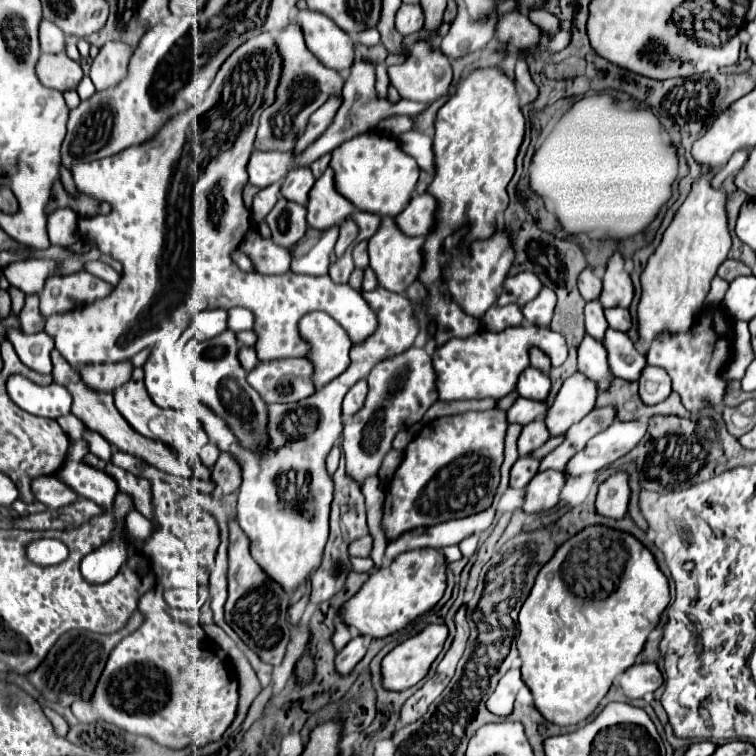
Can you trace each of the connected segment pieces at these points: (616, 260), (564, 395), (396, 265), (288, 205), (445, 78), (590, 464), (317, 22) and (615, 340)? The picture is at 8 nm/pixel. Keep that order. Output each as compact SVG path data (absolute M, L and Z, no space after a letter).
M614 252L608 258L606 272L602 276L602 292L600 292L600 304L604 308L628 308L632 298L634 298L634 286L624 270L624 260L620 252Z
M582 372L566 378L546 416L550 434L560 436L564 434L564 430L568 430L568 426L580 422L580 418L584 418L584 414L588 414L596 406L596 396L596 382Z
M384 218L378 232L370 238L370 246L368 246L370 268L374 270L378 284L390 292L406 294L406 288L416 280L416 274L418 274L418 268L422 262L420 246L422 246L420 238L410 238L410 236L402 234L392 218Z
M280 196L274 208L268 212L266 224L272 230L272 240L278 246L290 248L306 232L306 208Z
M414 42L408 62L390 66L387 71L390 84L398 94L414 102L430 104L444 96L452 84L452 68L444 54L440 54L438 48L428 50L428 46L420 46L420 42Z
M614 422L608 430L596 434L572 462L568 462L568 476L596 474L602 468L608 468L618 458L626 456L638 442L644 438L648 422Z
M304 8L296 12L294 20L298 20L304 30L308 50L320 62L324 62L324 66L336 72L348 70L352 66L354 62L352 40L330 18L324 18L324 14L316 14Z
M608 328L602 346L608 352L608 366L614 376L624 380L638 380L640 370L646 366L646 358L634 348L632 340L624 332Z

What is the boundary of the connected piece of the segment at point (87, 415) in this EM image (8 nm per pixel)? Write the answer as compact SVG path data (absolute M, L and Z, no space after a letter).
M52 350L52 352L50 352L50 358L52 358L52 366L54 366L54 370L52 370L54 382L68 388L68 392L70 392L72 398L74 398L74 402L72 402L72 414L78 416L90 430L102 434L102 436L104 436L112 446L116 446L118 450L124 450L124 452L128 452L128 454L134 454L134 456L142 458L144 462L148 462L148 464L152 464L152 466L156 466L156 468L160 468L160 470L164 470L164 472L170 472L170 474L180 474L180 472L182 472L182 470L178 470L178 458L176 458L176 454L174 454L174 450L172 450L170 446L166 446L164 442L158 442L158 440L152 440L152 438L146 438L146 436L138 434L138 432L126 422L126 418L124 418L122 414L118 414L118 410L116 410L116 406L114 406L112 394L96 392L96 390L88 388L88 386L82 382L80 374L68 364L68 360L66 360L58 350Z

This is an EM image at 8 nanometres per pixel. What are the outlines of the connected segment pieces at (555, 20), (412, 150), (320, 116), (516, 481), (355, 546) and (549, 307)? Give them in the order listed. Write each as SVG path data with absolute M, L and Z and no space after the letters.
M544 8L542 10L530 10L528 16L540 28L540 32L544 36L552 36L554 32L560 30L560 18L554 16L554 14L550 14L550 12L546 12Z
M404 132L400 138L400 148L410 154L420 168L434 174L434 160L432 160L432 138L424 132Z
M330 98L322 108L318 108L312 116L310 116L310 122L308 122L308 126L306 126L306 130L304 130L304 134L298 138L298 142L296 142L296 146L294 146L294 154L300 154L300 152L304 152L328 126L330 126L330 122L332 122L332 118L334 118L334 114L336 114L336 110L340 108L340 98Z
M518 458L516 464L510 470L510 486L524 490L528 486L528 482L536 476L538 472L538 460L536 458Z
M364 536L356 542L352 542L350 546L350 554L352 556L360 556L360 558L368 558L372 552L372 536Z
M542 288L540 294L522 308L522 314L528 322L536 326L550 326L554 306L556 306L556 294L552 294L550 288Z

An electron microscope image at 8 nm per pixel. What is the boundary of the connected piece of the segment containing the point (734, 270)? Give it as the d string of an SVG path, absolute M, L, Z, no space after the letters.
M728 258L728 260L724 260L724 262L720 264L720 268L718 268L718 276L724 278L724 280L728 280L728 282L732 282L734 278L738 278L740 274L750 274L748 266L744 266L740 260Z

